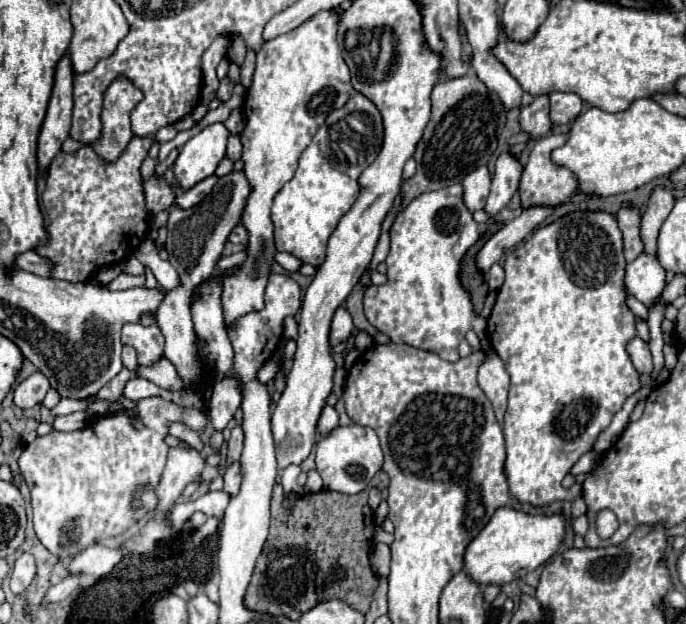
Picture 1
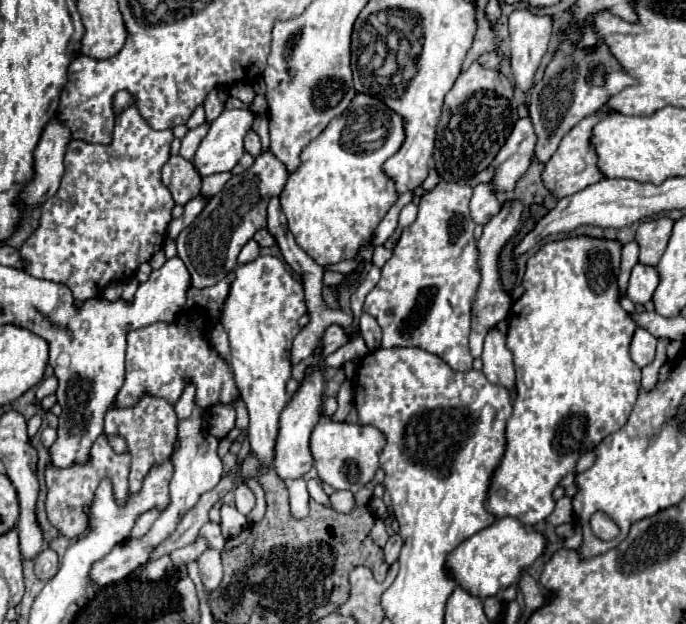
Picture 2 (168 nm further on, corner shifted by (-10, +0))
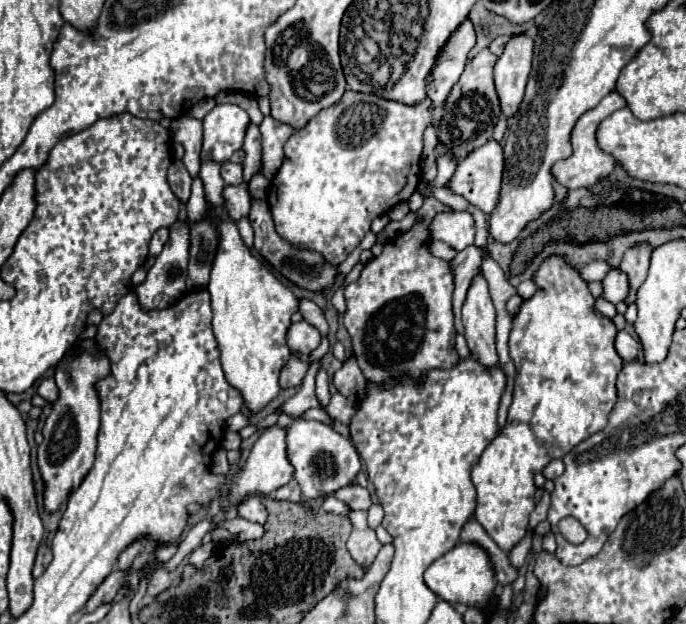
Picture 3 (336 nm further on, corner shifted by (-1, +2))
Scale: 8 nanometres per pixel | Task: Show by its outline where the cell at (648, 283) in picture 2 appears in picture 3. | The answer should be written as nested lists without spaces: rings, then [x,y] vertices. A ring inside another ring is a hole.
[[[619,268],[611,270],[609,276],[605,276],[605,280],[603,280],[603,298],[613,304],[623,302],[629,296],[629,290],[631,290],[629,278]]]

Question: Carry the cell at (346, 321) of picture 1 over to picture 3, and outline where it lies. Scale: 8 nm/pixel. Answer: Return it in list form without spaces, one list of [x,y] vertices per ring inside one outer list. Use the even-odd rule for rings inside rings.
[[[301,320],[297,324],[291,324],[291,328],[289,328],[289,348],[293,352],[311,354],[319,346],[319,342],[321,342],[321,334],[309,322]]]

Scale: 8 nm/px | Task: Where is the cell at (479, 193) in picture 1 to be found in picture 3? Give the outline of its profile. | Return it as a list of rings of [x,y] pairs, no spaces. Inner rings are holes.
[[[453,212],[453,214],[437,214],[431,224],[431,236],[435,240],[443,240],[457,250],[473,244],[475,240],[475,218],[471,212]]]

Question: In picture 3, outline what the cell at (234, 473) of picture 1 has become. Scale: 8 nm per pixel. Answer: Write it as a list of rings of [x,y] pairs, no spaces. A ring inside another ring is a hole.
[[[249,496],[245,500],[241,500],[237,504],[237,514],[249,522],[259,522],[263,524],[267,520],[267,512],[265,506],[261,504],[261,500],[257,496]]]

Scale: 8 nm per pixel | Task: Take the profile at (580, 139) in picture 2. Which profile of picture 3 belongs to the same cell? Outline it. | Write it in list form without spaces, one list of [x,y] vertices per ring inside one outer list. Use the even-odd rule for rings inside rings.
[[[611,92],[611,94],[607,94],[607,96],[599,102],[599,106],[587,110],[587,112],[575,122],[575,128],[573,128],[573,132],[571,132],[571,146],[573,146],[571,156],[565,158],[565,160],[555,162],[555,166],[551,168],[551,172],[553,172],[553,176],[555,176],[555,180],[557,180],[559,184],[563,184],[563,186],[569,188],[569,190],[571,190],[571,188],[583,188],[583,186],[589,188],[589,186],[597,184],[601,178],[609,176],[609,172],[615,168],[615,160],[613,160],[613,156],[601,152],[601,150],[597,148],[595,130],[597,130],[597,124],[599,124],[603,118],[607,118],[609,114],[613,114],[615,110],[619,110],[619,108],[623,108],[623,106],[625,106],[625,100],[623,100],[617,92]]]

